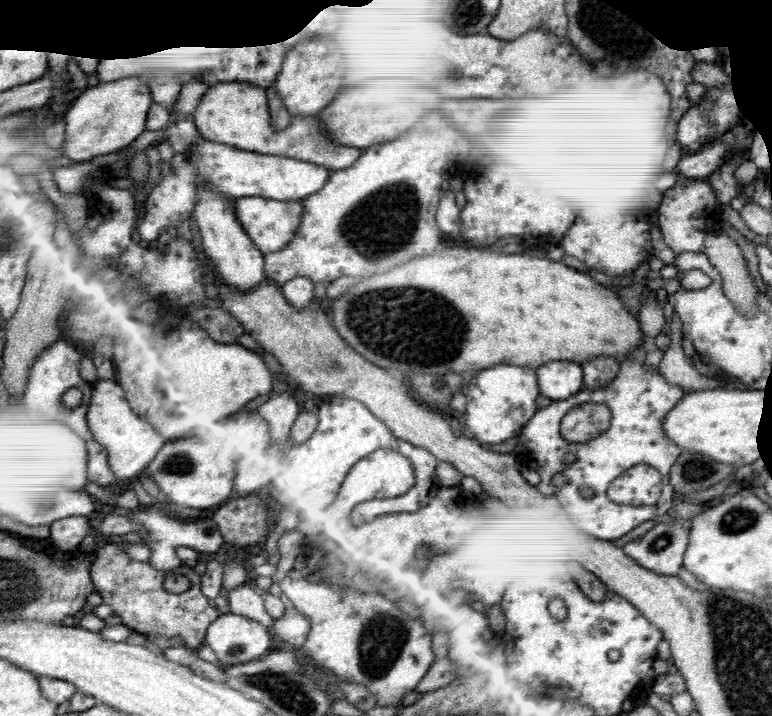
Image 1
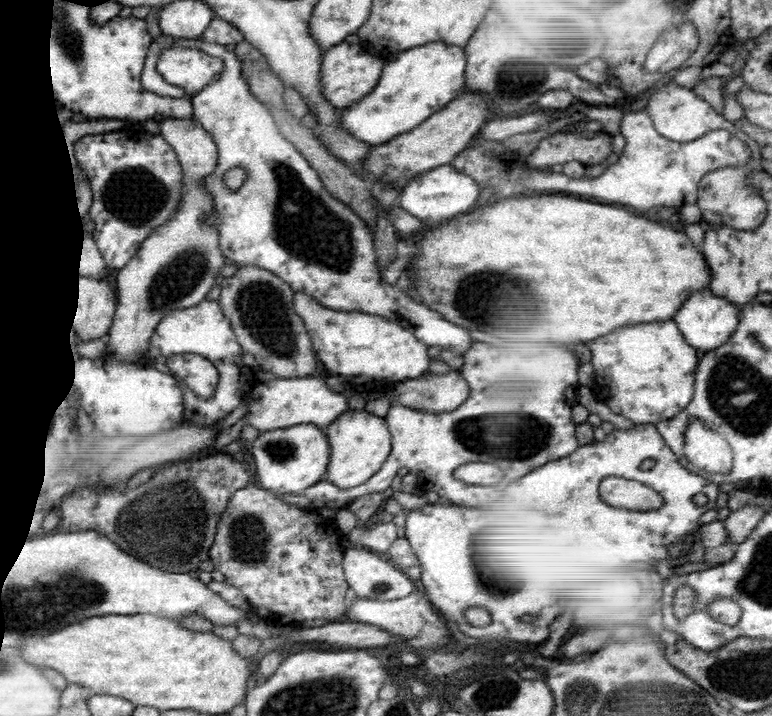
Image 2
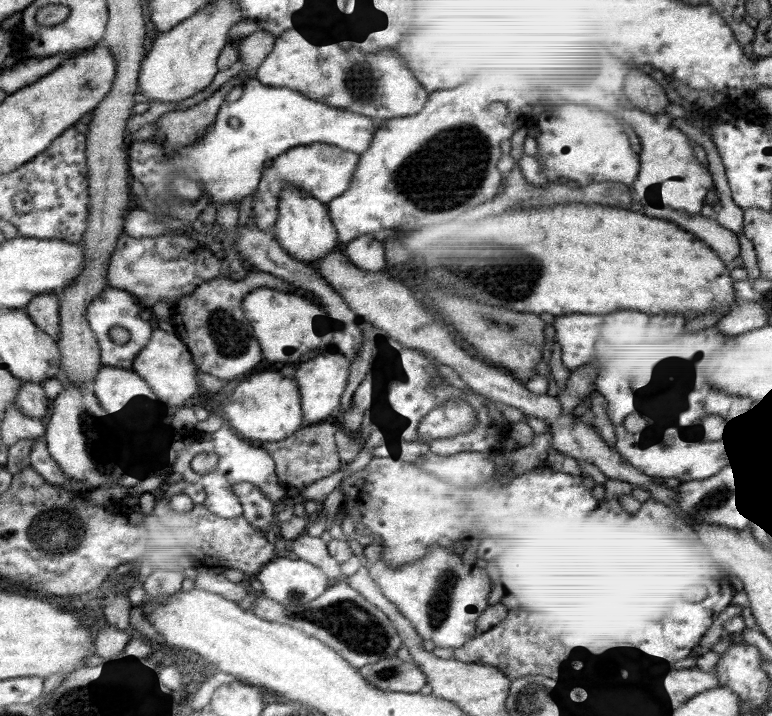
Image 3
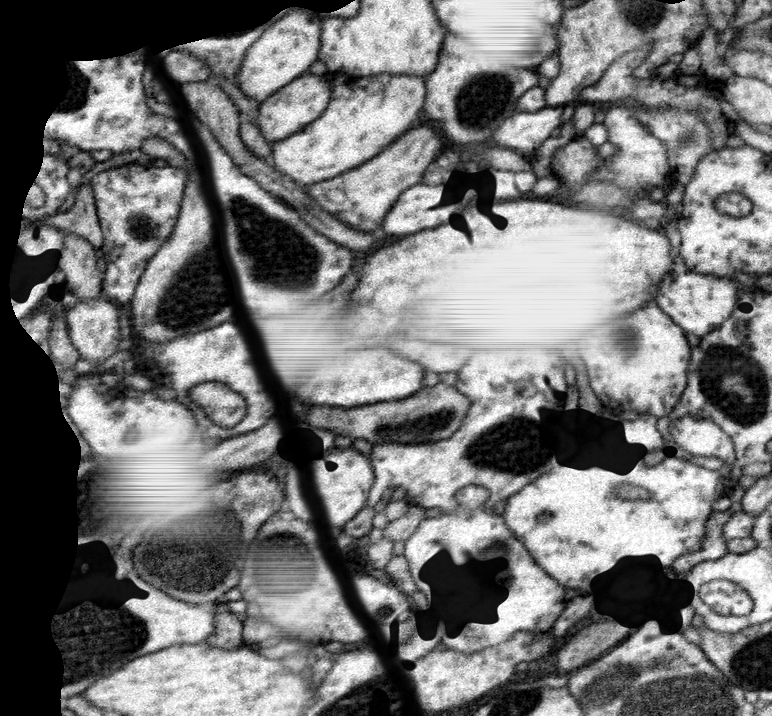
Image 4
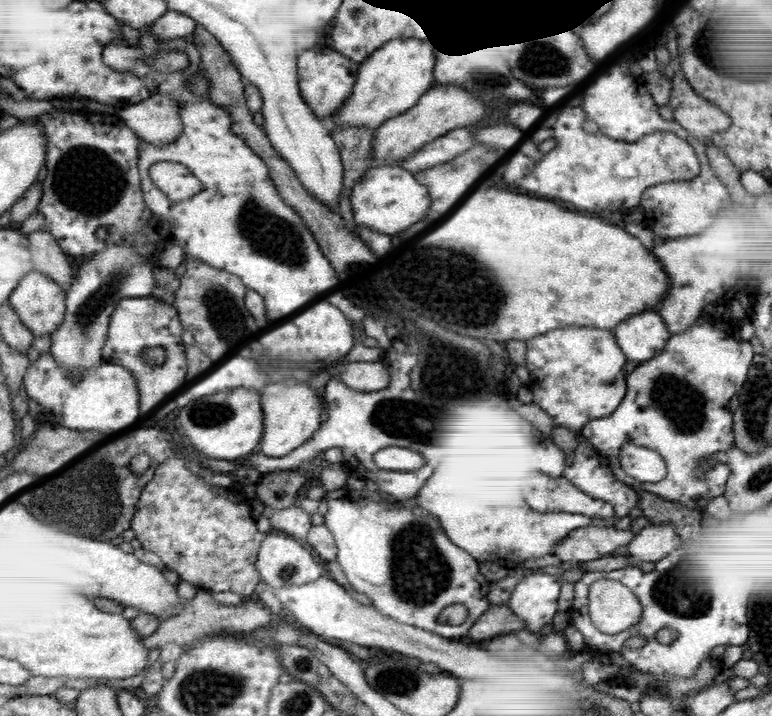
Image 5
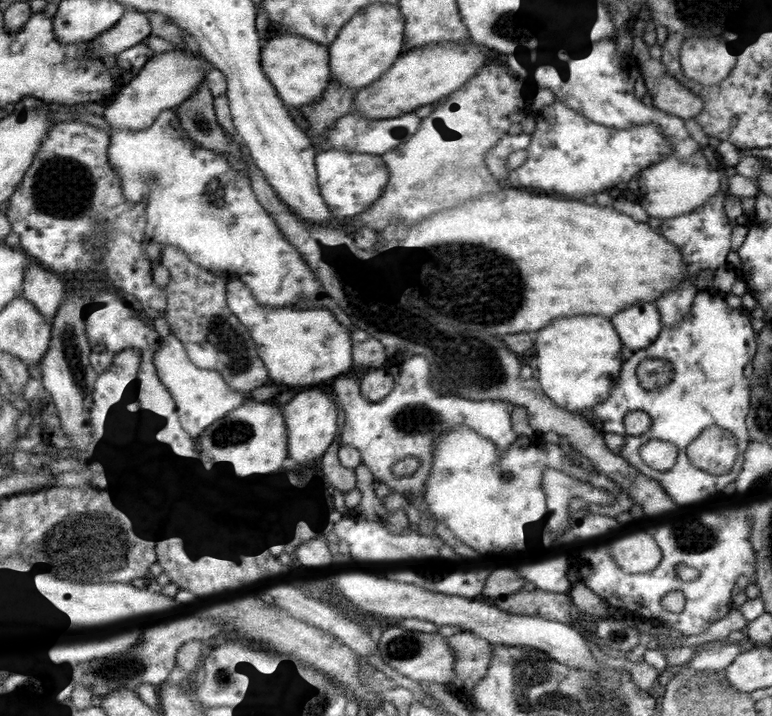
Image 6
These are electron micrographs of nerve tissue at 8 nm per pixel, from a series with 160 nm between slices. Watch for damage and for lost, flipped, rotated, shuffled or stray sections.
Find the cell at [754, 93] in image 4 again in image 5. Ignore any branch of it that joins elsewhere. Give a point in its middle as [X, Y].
[698, 117]

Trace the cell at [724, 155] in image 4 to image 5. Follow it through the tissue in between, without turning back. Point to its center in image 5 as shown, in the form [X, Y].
[705, 270]

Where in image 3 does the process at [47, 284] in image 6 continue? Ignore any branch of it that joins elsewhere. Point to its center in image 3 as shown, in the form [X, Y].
[45, 311]

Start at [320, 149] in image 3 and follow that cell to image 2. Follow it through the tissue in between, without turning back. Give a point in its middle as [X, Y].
[444, 193]

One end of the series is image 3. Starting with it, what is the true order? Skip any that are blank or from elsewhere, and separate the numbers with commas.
3, 1, 6, 5, 2, 4

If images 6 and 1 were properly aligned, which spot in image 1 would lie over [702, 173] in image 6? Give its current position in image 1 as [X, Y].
[633, 224]

